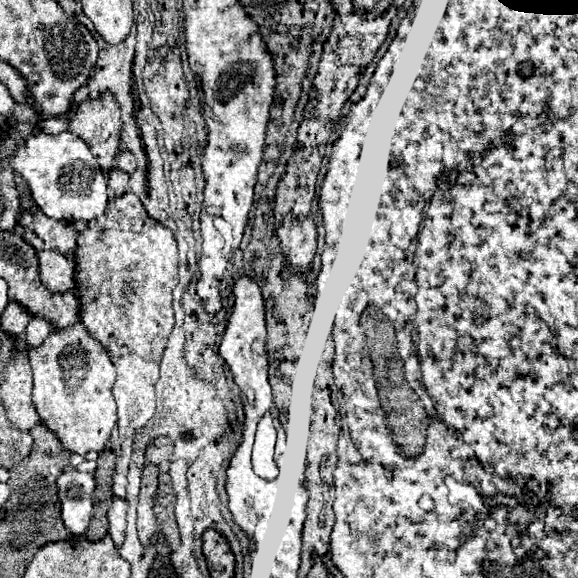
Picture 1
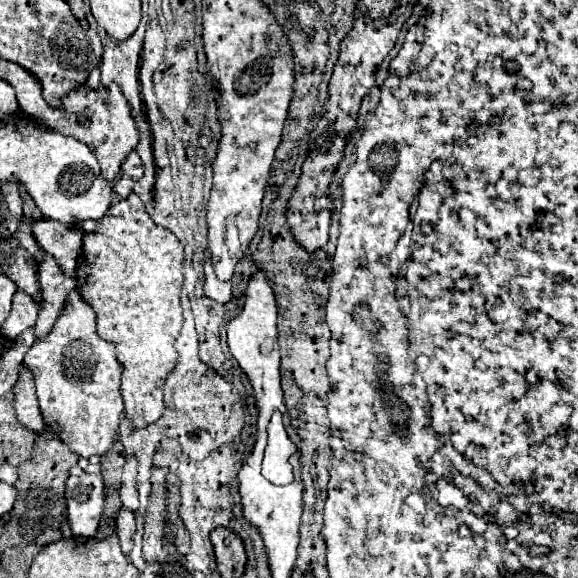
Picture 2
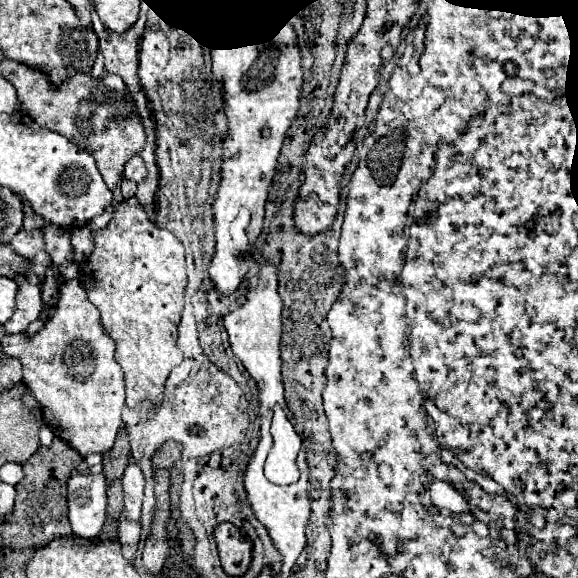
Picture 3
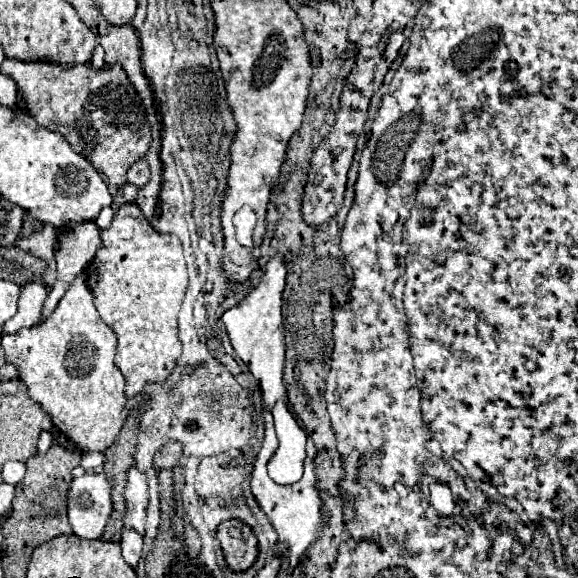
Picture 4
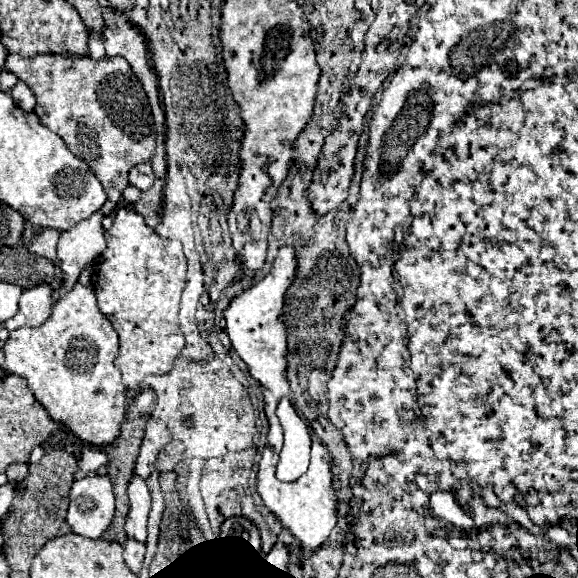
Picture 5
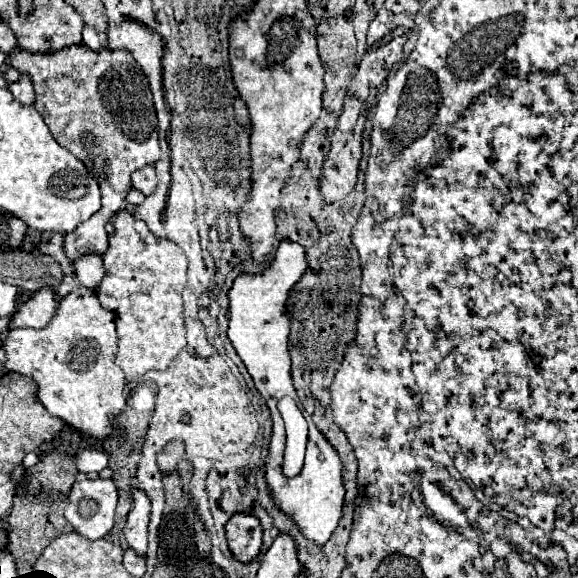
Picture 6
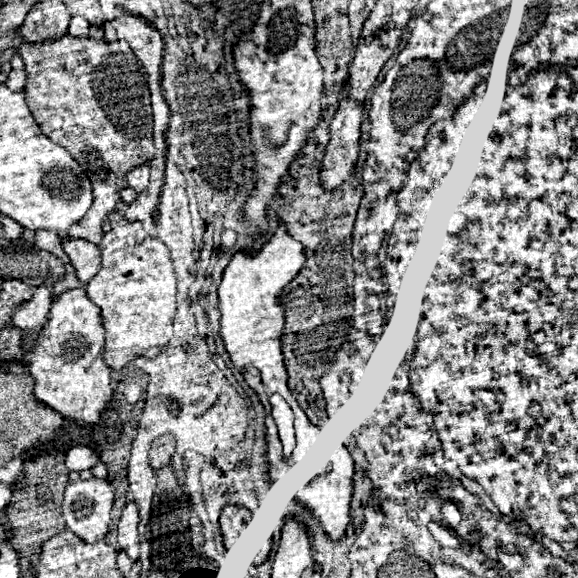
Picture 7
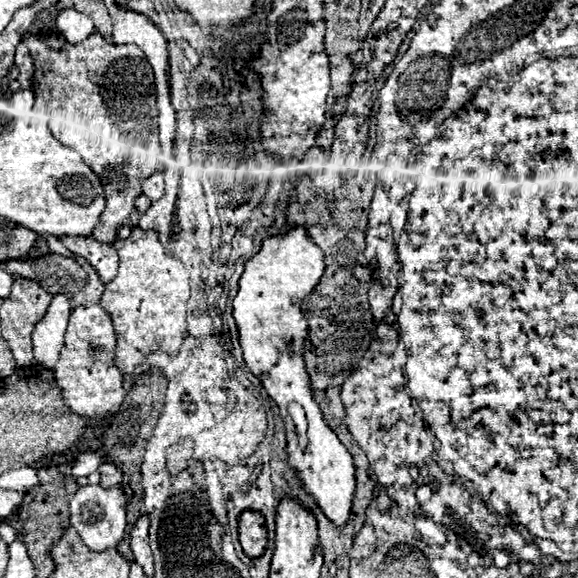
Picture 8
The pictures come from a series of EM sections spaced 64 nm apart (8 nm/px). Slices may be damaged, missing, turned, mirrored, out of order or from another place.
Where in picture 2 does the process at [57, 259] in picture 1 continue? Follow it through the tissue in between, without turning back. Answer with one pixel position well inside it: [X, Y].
[56, 284]

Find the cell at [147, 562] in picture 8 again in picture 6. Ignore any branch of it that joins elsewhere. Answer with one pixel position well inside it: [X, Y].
[136, 529]

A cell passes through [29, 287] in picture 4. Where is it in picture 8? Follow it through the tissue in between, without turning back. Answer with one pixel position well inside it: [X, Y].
[49, 334]

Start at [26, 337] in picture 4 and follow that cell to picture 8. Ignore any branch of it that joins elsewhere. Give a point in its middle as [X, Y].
[87, 373]

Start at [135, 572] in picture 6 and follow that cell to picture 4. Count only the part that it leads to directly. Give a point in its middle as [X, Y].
[132, 543]

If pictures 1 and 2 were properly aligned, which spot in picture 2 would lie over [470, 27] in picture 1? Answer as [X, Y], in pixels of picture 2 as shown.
[458, 24]

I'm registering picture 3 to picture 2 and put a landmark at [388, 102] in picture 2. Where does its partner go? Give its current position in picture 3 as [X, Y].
[388, 102]

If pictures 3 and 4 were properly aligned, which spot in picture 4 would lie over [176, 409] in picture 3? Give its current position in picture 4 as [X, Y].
[176, 409]

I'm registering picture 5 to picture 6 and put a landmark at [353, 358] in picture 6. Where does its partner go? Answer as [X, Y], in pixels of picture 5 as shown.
[353, 358]

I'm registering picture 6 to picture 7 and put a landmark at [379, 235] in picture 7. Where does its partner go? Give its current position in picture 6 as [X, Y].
[386, 239]

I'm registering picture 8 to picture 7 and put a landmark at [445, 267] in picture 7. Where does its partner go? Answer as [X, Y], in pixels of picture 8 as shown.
[439, 262]

